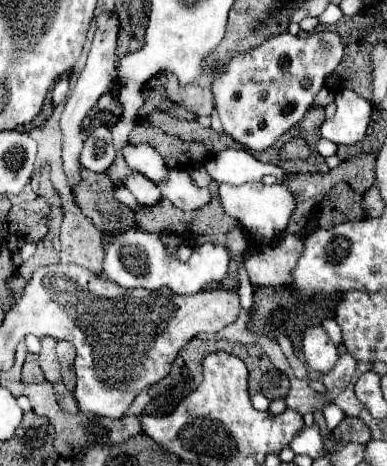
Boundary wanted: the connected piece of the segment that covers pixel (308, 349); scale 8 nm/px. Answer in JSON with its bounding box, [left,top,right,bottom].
[302,326,338,374]

